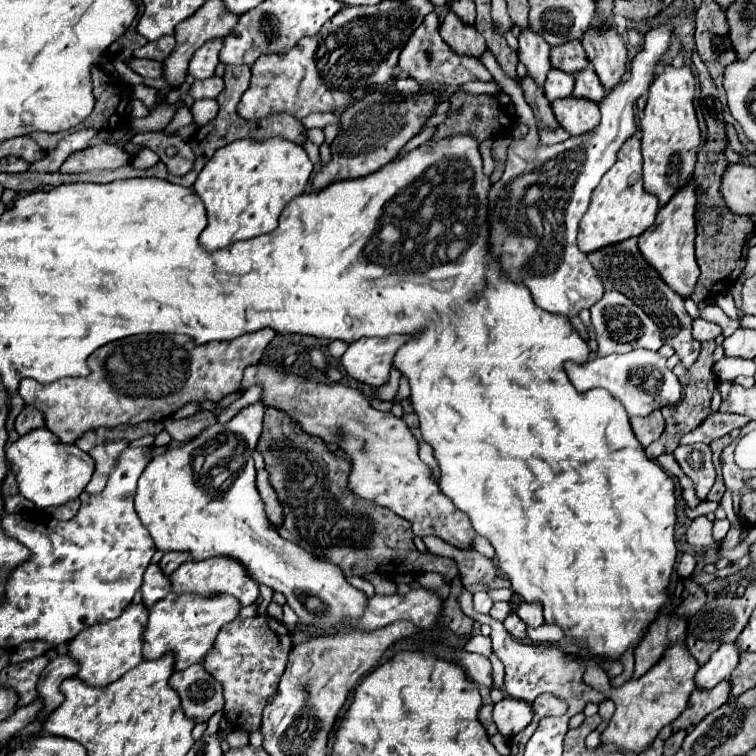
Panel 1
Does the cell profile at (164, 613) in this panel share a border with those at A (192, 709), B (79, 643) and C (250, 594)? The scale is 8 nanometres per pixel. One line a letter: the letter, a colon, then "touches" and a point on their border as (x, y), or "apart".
A: touches (187, 667)
B: touches (142, 634)
C: touches (208, 597)

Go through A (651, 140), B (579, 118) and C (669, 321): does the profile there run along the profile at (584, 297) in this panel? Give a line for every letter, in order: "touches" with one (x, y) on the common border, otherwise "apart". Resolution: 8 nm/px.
A: touches (652, 81)
B: touches (594, 128)
C: touches (595, 271)

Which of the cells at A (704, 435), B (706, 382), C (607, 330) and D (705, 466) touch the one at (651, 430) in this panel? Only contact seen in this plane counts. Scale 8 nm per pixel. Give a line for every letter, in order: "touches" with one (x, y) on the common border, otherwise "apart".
A: apart
B: touches (663, 429)
C: apart
D: apart

